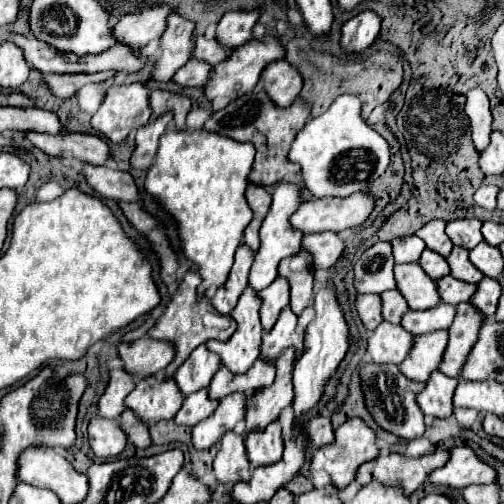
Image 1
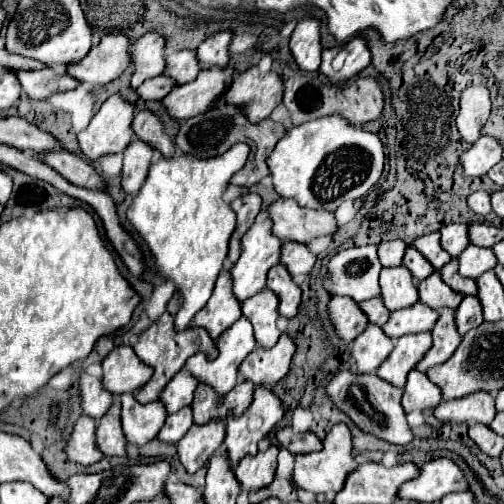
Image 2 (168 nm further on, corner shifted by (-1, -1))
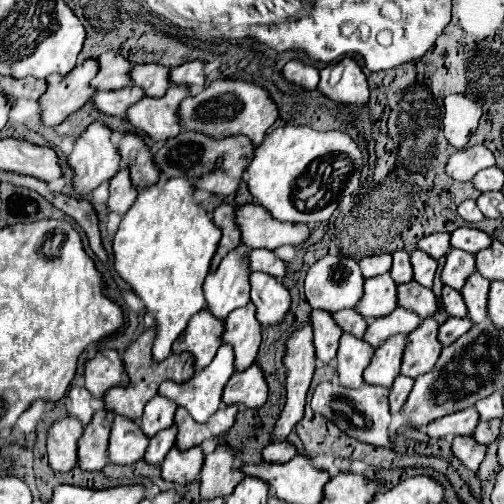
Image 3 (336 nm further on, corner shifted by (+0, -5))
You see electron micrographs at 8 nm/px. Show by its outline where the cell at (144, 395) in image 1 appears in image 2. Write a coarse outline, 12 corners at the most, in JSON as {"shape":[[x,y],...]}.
{"shape":[[121,394],[127,442],[153,440],[167,420],[163,402],[143,406],[135,394]]}

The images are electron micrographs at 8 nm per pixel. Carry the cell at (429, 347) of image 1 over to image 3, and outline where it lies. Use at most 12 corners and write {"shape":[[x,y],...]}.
{"shape":[[404,334],[374,350],[364,382],[390,388],[400,374]]}

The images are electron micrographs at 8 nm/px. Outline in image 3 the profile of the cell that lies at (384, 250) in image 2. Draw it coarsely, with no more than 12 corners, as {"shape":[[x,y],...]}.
{"shape":[[390,254],[362,258],[362,276],[386,274],[392,262]]}

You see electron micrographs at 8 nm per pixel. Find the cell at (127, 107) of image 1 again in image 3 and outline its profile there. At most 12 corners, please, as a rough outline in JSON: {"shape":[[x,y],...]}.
{"shape":[[94,122],[74,144],[72,188],[88,196],[120,170],[108,126]]}

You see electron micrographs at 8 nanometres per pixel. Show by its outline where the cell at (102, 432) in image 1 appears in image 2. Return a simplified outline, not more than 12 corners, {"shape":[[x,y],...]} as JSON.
{"shape":[[81,416],[67,442],[77,464],[95,464],[105,454],[95,446],[97,420]]}

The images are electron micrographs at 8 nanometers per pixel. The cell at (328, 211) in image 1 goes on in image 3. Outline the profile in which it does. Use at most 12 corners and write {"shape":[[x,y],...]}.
{"shape":[[258,204],[234,206],[248,248],[296,246],[306,224],[278,222]]}

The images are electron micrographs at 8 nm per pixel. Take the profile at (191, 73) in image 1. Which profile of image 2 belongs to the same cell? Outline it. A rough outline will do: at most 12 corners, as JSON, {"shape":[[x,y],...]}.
{"shape":[[165,74],[137,88],[143,100],[163,100],[177,86]]}

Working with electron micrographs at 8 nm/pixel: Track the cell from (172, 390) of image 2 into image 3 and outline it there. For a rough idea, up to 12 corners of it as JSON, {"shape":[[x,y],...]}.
{"shape":[[154,396],[140,418],[140,430],[152,438],[170,428],[176,406]]}

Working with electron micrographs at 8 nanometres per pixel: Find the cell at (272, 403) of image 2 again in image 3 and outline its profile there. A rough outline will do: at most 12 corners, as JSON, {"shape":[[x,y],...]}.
{"shape":[[220,446],[200,470],[200,498],[228,498],[244,478]]}

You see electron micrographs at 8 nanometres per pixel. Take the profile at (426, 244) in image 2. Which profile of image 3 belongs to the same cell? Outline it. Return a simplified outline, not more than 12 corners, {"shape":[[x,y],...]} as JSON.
{"shape":[[422,250],[410,256],[414,280],[432,288],[438,262]]}

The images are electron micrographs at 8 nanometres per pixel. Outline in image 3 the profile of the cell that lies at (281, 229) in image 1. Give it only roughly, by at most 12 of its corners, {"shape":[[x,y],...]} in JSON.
{"shape":[[230,252],[202,292],[214,318],[250,302],[246,258]]}

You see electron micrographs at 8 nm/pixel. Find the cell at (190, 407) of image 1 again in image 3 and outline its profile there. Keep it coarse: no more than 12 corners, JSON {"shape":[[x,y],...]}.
{"shape":[[174,426],[150,438],[142,460],[158,466],[174,446]]}

